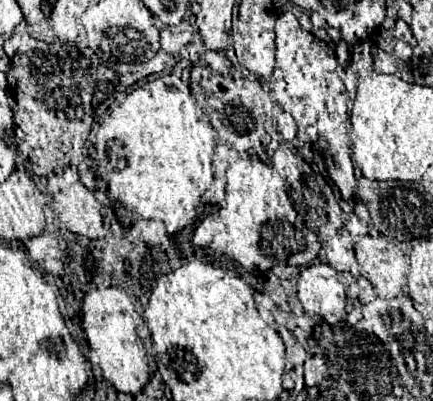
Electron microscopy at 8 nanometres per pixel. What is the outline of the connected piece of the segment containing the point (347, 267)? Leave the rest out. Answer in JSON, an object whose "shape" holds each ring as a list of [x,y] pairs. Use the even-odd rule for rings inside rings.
{"shape":[[[344,229],[334,233],[332,237],[328,237],[322,249],[324,249],[326,261],[334,269],[348,271],[348,273],[356,275],[358,263],[356,263],[356,257],[354,257],[354,241],[352,241],[352,237]]]}

